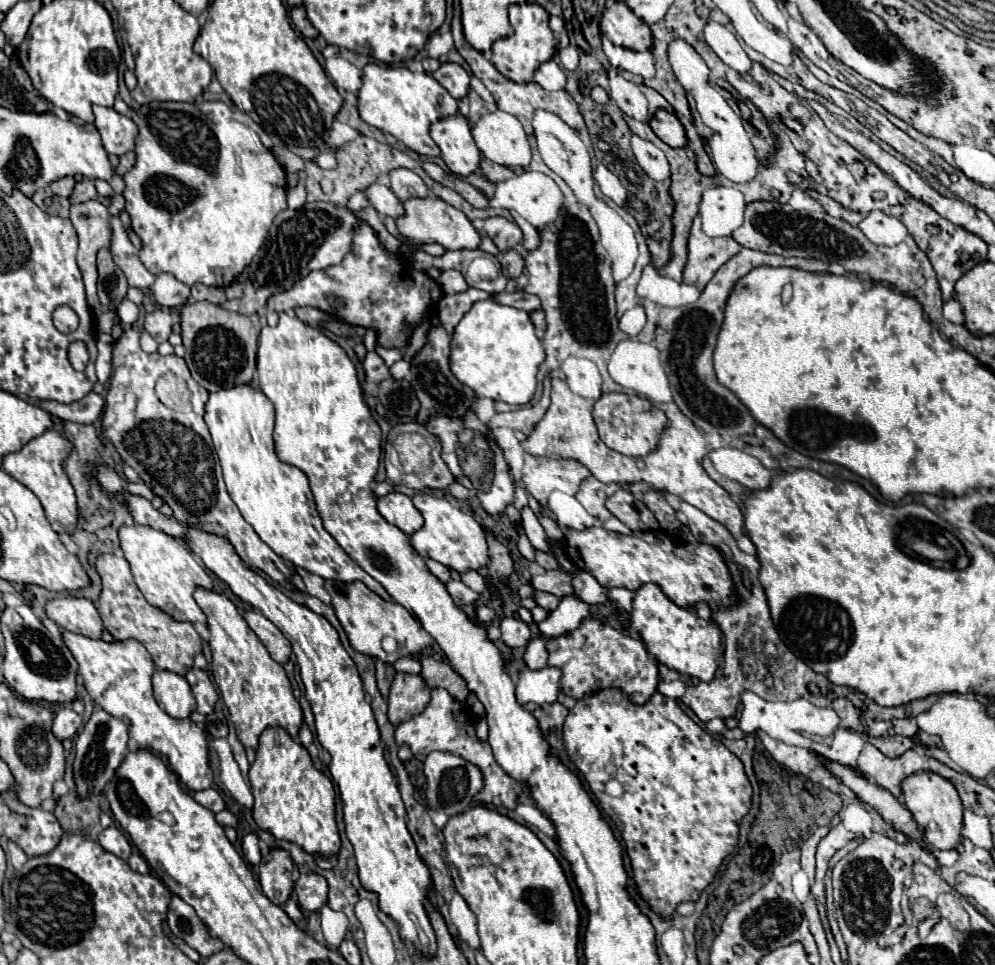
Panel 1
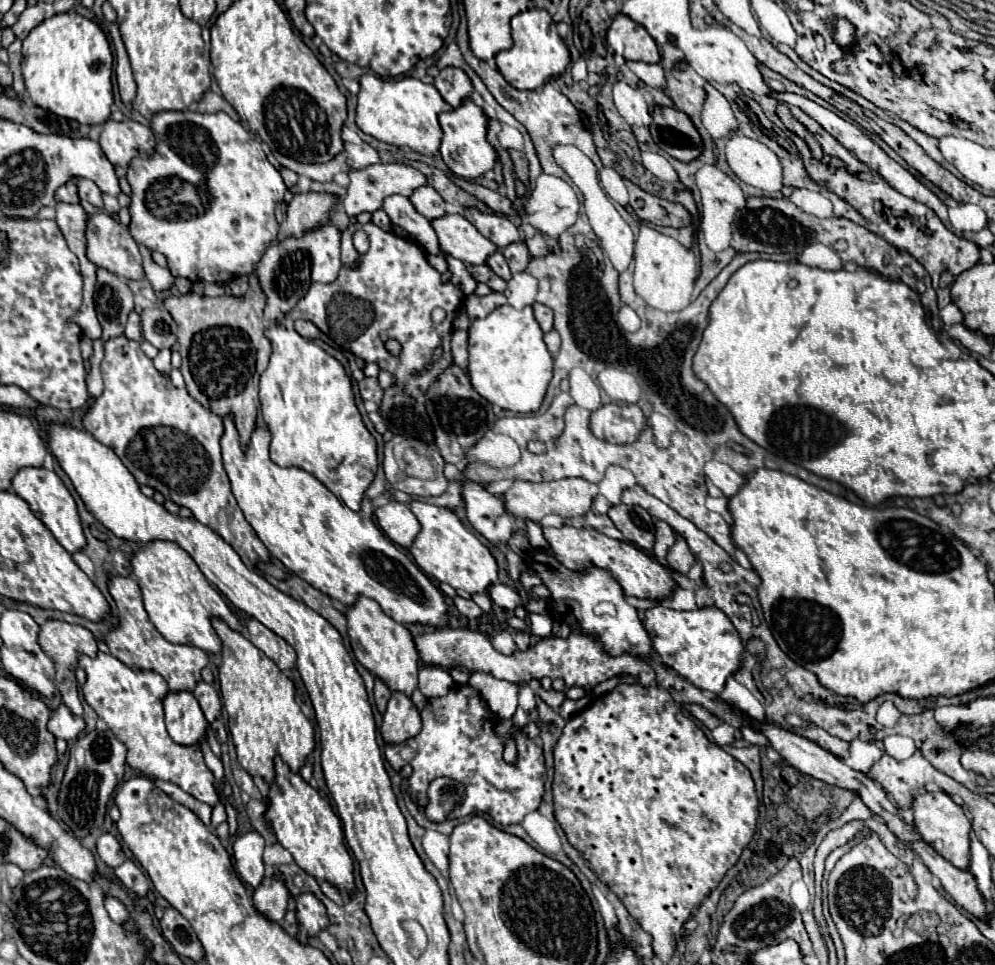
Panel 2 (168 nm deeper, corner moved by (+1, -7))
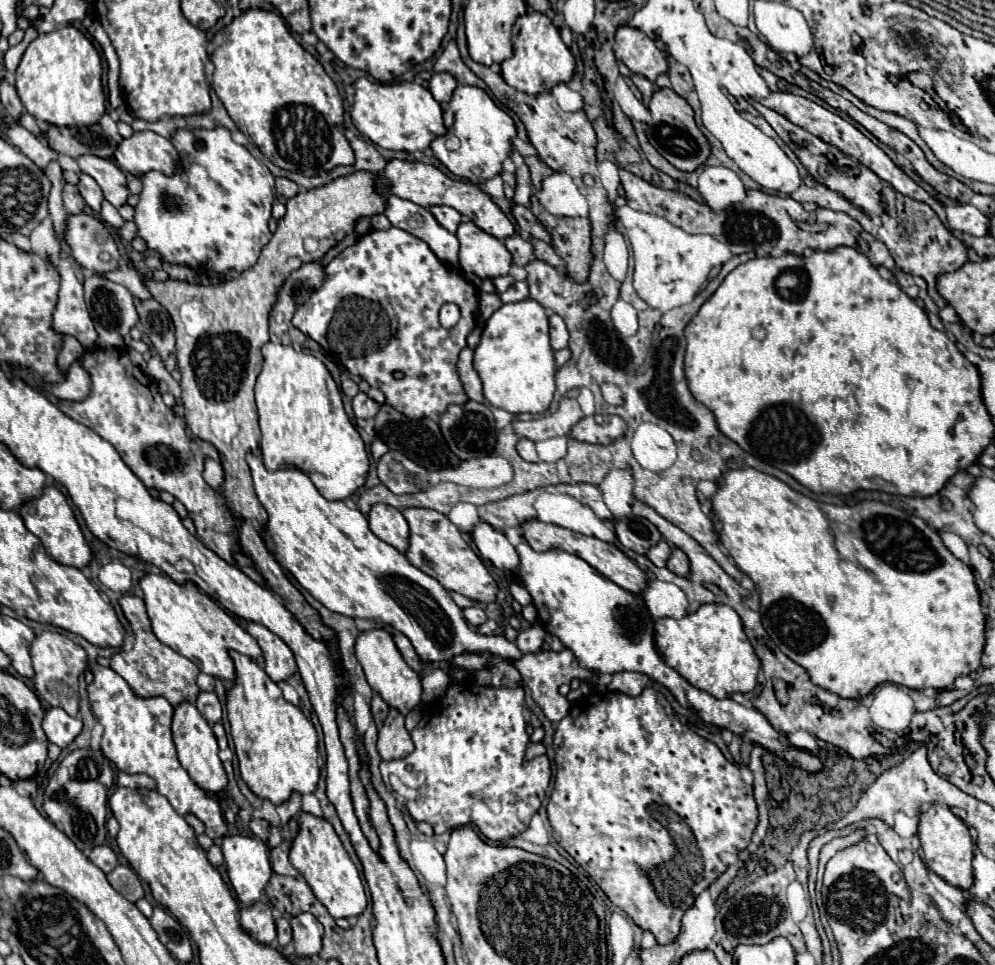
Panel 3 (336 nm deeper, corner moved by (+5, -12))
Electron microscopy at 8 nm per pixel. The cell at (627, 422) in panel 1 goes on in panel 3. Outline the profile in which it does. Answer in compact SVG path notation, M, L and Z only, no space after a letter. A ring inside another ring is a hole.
M594 414L588 418L582 418L574 428L572 436L576 440L588 442L588 444L612 444L614 440L622 438L626 434L626 422L620 416L614 414Z

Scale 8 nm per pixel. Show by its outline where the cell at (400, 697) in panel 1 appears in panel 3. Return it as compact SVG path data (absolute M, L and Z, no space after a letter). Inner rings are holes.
M390 708L384 726L378 730L378 752L382 760L396 760L404 758L414 750L410 732L404 726L404 716L396 710Z

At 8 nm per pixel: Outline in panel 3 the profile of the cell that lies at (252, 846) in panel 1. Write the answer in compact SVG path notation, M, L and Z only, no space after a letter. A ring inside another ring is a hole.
M226 836L222 852L238 900L254 904L272 874L266 844L254 836Z

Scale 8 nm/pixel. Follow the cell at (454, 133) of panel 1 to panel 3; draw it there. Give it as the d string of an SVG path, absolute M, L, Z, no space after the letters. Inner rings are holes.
M458 86L452 94L452 100L448 102L448 108L444 110L444 126L448 130L446 136L436 138L432 142L432 152L434 156L452 172L458 176L464 176L468 180L478 180L478 178L492 178L494 174L502 172L502 162L510 156L512 150L512 138L516 136L516 128L512 118L500 110L494 100L480 88L476 86ZM456 136L460 140L460 150L458 152L448 152L444 146L446 138ZM462 164L466 168L478 168L480 174L474 176L472 172L468 174L466 170L462 170Z

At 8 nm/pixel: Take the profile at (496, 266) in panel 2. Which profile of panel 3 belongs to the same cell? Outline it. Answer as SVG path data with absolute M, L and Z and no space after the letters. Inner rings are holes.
M516 280L504 294L500 294L502 302L504 304L510 304L510 302L520 302L520 300L526 300L528 298L528 286L526 282L520 282Z

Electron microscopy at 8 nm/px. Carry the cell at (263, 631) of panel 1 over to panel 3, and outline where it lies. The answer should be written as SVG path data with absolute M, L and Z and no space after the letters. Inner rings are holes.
M248 624L248 634L258 642L264 656L264 670L274 682L282 682L296 672L296 662L292 650L266 626Z

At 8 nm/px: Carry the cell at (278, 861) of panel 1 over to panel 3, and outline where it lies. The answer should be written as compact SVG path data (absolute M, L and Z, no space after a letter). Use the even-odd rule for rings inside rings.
M258 900L252 906L240 910L240 926L250 932L262 944L274 944L276 924L272 916L272 904L268 900Z

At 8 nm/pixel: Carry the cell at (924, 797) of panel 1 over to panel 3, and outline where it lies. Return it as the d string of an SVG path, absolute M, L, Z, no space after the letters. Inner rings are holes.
M930 806L928 810L920 812L920 822L918 822L918 838L922 842L924 858L926 864L948 884L968 890L972 886L972 838L968 832L968 826L950 812L948 806Z

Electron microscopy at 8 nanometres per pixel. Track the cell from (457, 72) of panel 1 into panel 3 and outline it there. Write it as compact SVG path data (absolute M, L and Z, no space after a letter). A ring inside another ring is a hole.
M448 72L434 74L432 80L430 80L430 92L440 104L446 104L452 98L452 92L454 92L456 86L458 86L456 78L452 74L448 74Z

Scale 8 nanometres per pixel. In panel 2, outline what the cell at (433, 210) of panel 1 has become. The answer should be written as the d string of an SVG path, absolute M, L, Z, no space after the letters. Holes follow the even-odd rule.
M444 215L432 221L444 253L460 259L464 265L484 265L498 247L480 235L480 231L462 215Z

